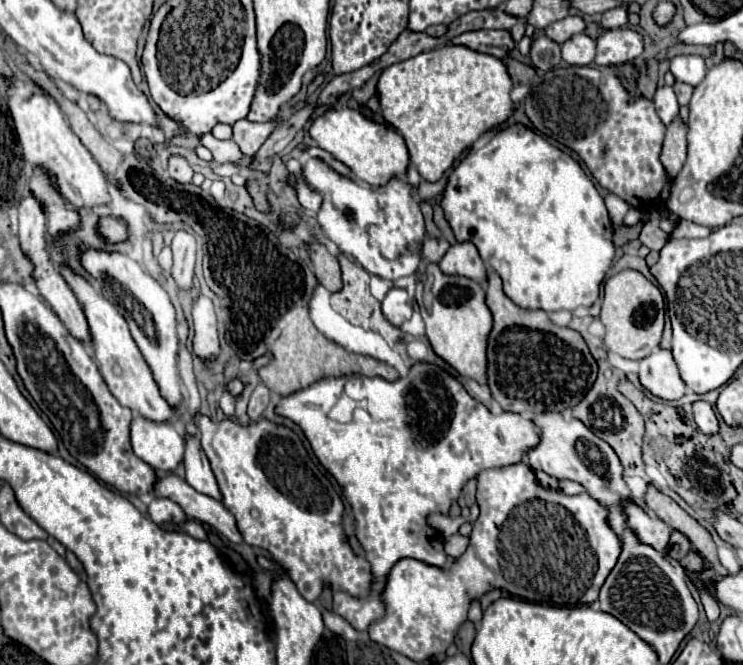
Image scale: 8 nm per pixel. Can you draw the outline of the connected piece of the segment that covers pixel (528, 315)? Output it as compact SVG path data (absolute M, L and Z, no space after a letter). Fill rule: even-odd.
M488 270L486 306L492 312L492 332L488 336L488 386L492 398L506 412L538 414L554 412L554 408L574 408L596 380L596 362L588 352L584 338L572 330L550 322L544 310L524 310L516 306L504 292L502 280Z

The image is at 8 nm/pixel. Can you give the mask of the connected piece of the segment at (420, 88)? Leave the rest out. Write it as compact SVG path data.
M446 44L440 50L422 52L414 58L388 66L378 80L382 116L402 134L412 164L418 168L420 176L428 182L438 182L444 176L444 172L454 164L454 160L464 150L468 150L484 132L500 126L512 116L514 106L510 100L510 90L512 90L512 80L502 60L474 52L464 46L450 46L450 44Z

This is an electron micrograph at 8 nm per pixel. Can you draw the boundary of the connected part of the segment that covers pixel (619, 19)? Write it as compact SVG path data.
M614 8L614 10L608 10L602 14L602 22L600 22L600 28L620 28L620 26L626 26L628 22L628 12L626 8Z

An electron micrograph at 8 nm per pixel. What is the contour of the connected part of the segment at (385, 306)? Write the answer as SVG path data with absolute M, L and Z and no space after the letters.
M392 286L382 300L382 312L394 326L400 326L404 320L408 320L412 316L412 302L408 292L404 288Z

